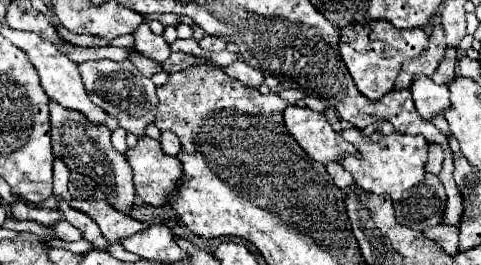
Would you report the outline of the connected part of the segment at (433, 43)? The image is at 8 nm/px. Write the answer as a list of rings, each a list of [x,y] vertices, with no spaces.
[[[434,26],[434,32],[430,36],[430,46],[428,50],[424,50],[416,60],[408,60],[408,64],[404,64],[404,68],[400,70],[396,82],[394,82],[394,90],[408,90],[414,82],[416,76],[424,74],[424,76],[432,76],[434,70],[438,68],[440,60],[444,58],[444,30],[438,26]]]

